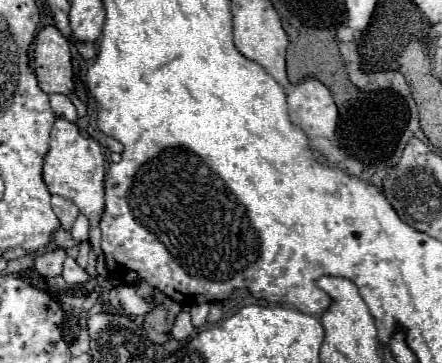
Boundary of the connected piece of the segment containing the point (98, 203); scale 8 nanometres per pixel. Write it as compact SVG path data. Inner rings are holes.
M57 118L51 132L51 146L45 156L43 164L43 180L51 194L59 194L63 198L69 198L77 204L77 208L89 218L91 232L89 232L89 244L95 254L101 254L99 246L99 220L103 214L103 176L105 176L105 160L101 154L101 146L93 138L85 138L79 134L79 128L73 122L67 122L63 118Z

